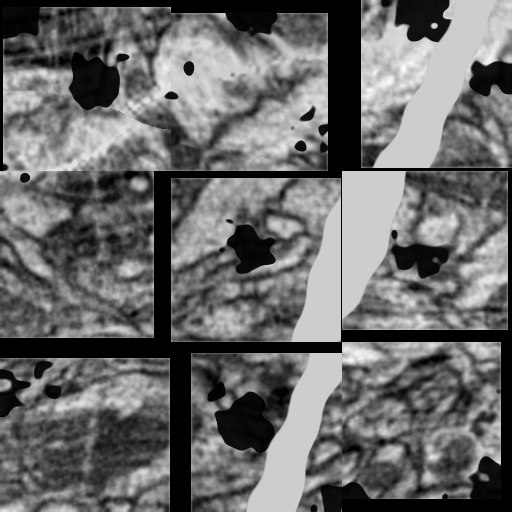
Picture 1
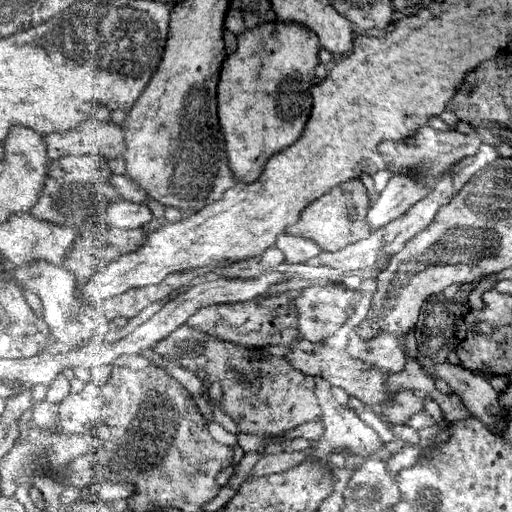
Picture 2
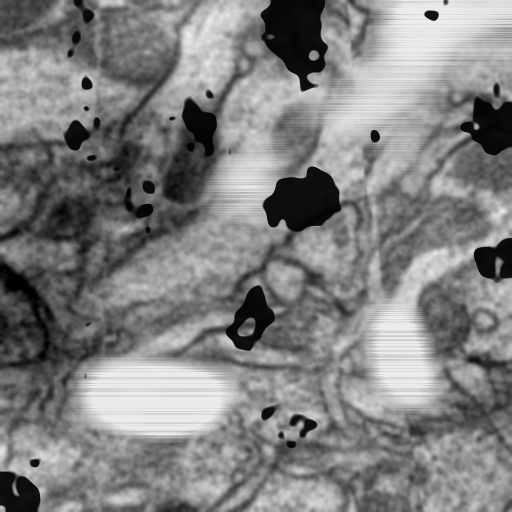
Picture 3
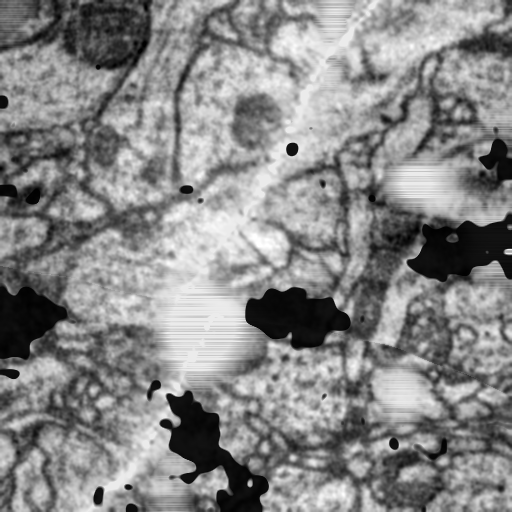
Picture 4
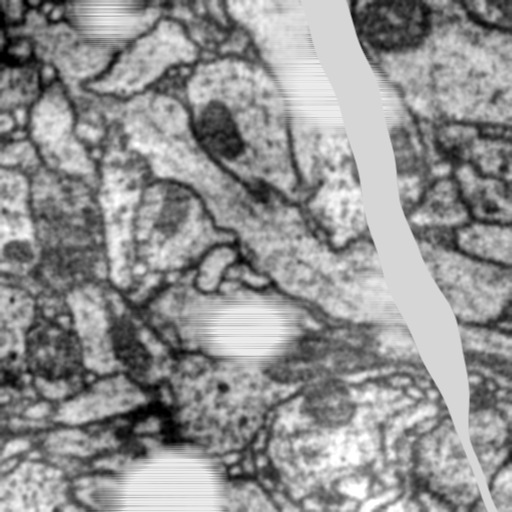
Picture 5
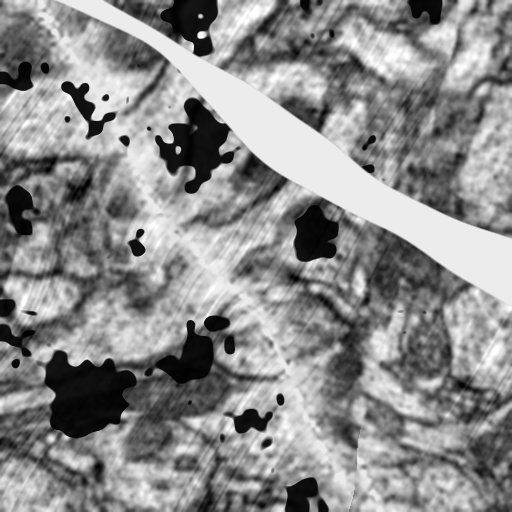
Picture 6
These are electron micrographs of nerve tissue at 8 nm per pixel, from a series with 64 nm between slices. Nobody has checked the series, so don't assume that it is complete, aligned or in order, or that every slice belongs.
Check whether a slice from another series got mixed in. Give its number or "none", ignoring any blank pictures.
none

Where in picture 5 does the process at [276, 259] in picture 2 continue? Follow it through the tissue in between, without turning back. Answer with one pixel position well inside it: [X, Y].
[241, 270]

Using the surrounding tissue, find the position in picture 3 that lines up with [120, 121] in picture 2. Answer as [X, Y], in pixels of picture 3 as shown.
[122, 127]

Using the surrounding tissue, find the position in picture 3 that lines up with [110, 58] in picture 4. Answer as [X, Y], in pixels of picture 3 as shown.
[135, 71]

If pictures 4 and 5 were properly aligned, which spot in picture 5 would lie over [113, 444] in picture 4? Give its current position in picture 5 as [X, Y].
[413, 428]

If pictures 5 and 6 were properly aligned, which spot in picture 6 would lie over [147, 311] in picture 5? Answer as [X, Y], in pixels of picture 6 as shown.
[334, 320]

